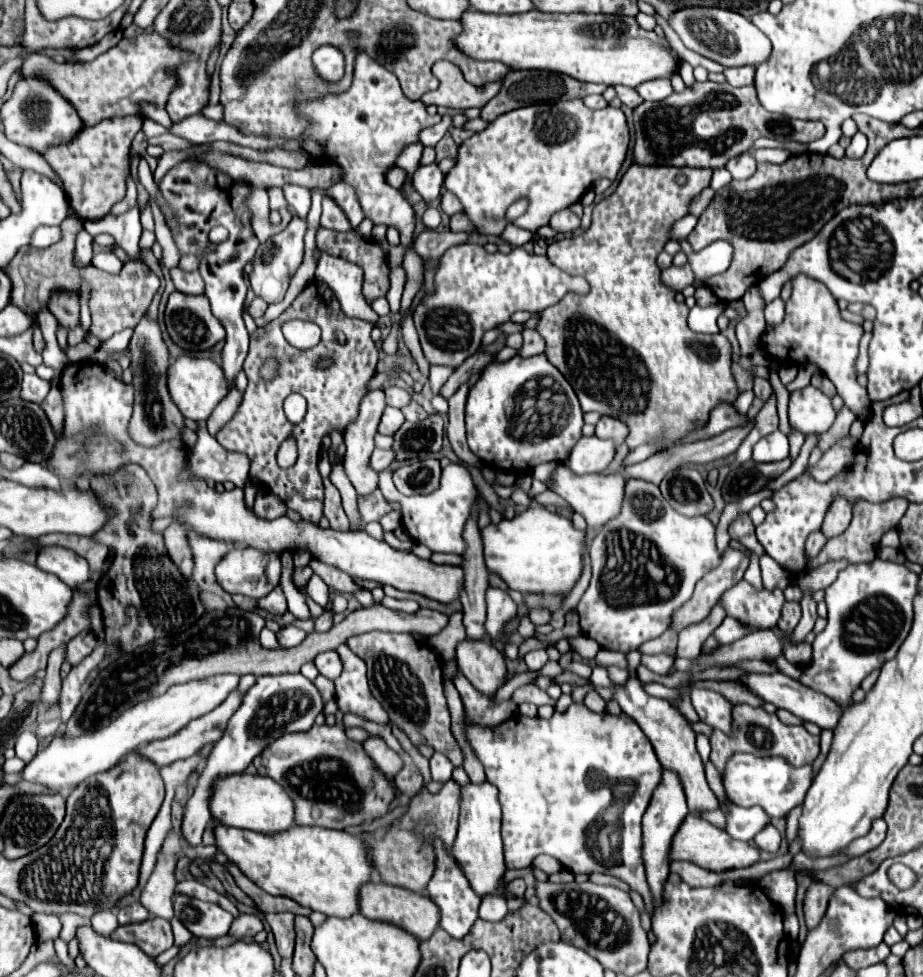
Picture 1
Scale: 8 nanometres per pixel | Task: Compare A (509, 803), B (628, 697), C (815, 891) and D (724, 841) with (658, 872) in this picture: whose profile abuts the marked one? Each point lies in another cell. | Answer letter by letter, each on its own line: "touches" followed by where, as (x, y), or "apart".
A: touches (641, 841)
B: touches (682, 785)
C: apart
D: touches (674, 835)

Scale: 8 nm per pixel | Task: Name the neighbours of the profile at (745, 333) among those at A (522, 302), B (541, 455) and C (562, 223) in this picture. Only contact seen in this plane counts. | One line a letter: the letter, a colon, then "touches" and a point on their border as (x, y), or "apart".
A: apart
B: apart
C: apart

